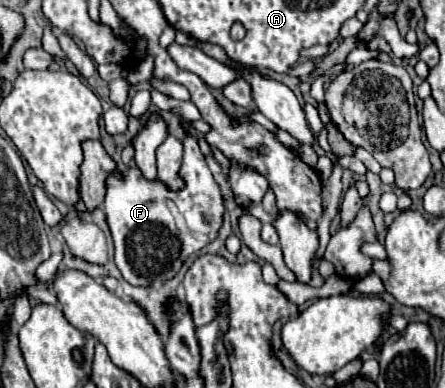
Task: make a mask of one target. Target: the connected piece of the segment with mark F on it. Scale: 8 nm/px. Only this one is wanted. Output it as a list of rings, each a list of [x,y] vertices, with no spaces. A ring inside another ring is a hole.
[[[187,132],[181,138],[181,142],[185,146],[183,164],[179,170],[179,178],[185,182],[181,190],[169,190],[161,180],[145,182],[145,178],[141,178],[141,170],[137,170],[135,164],[129,166],[125,178],[107,180],[107,196],[103,206],[115,242],[115,264],[123,278],[133,286],[161,286],[165,280],[175,278],[179,268],[191,254],[199,252],[203,246],[217,238],[219,228],[223,224],[223,196],[205,162],[203,152],[199,150],[197,138],[191,132]]]

